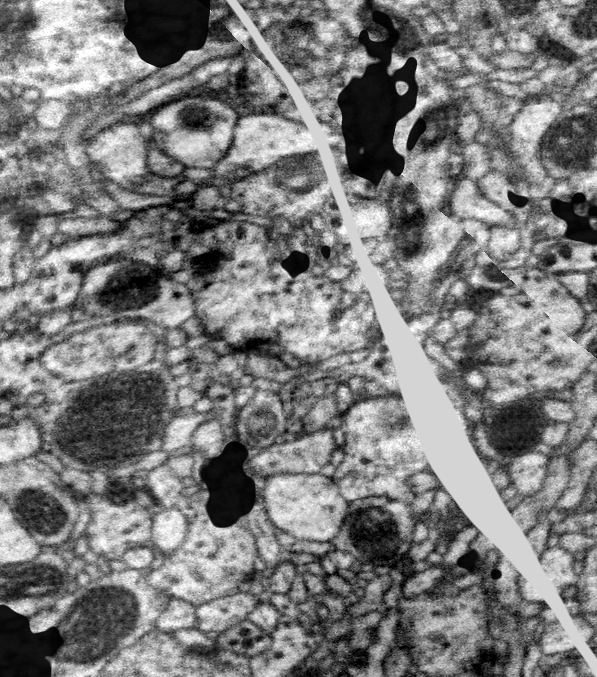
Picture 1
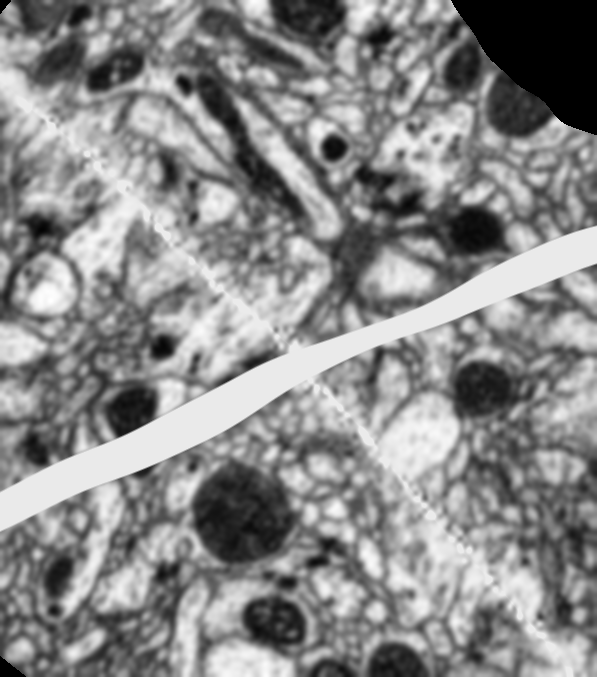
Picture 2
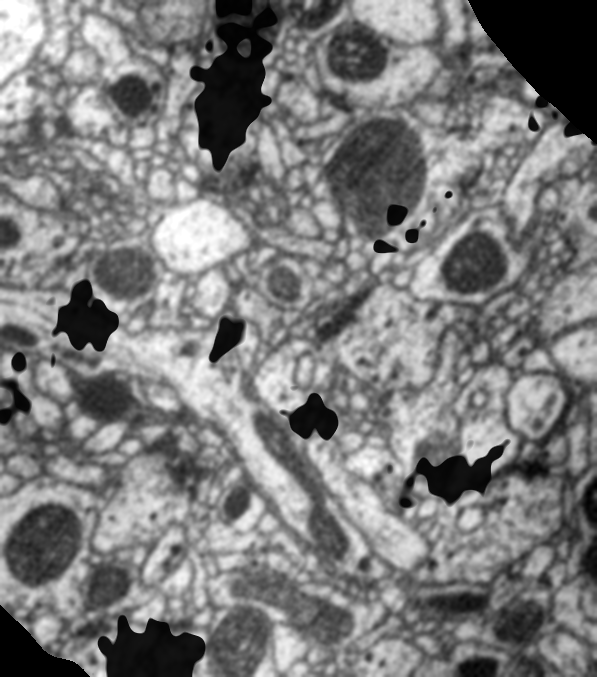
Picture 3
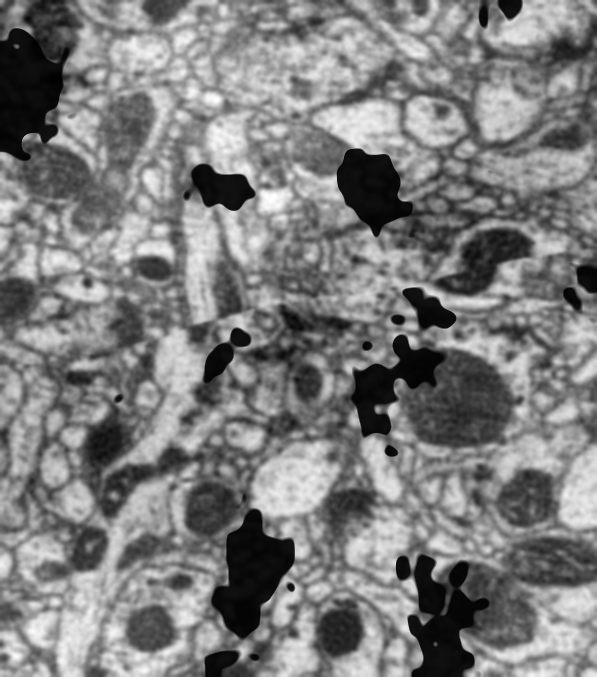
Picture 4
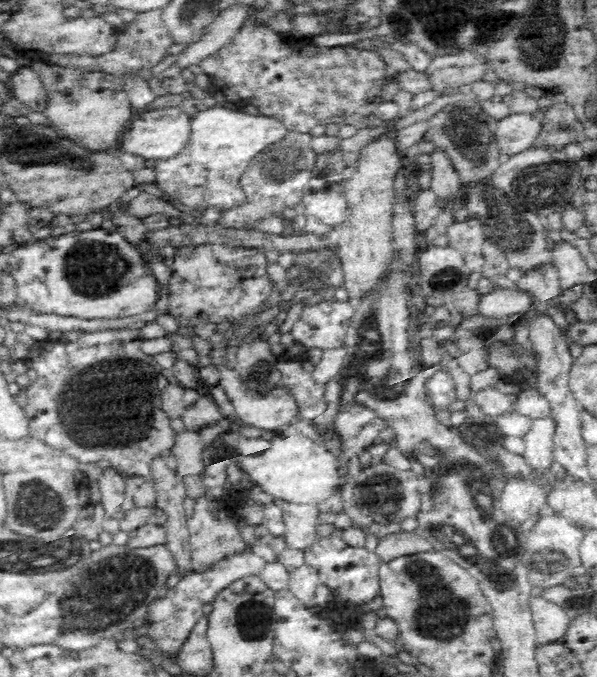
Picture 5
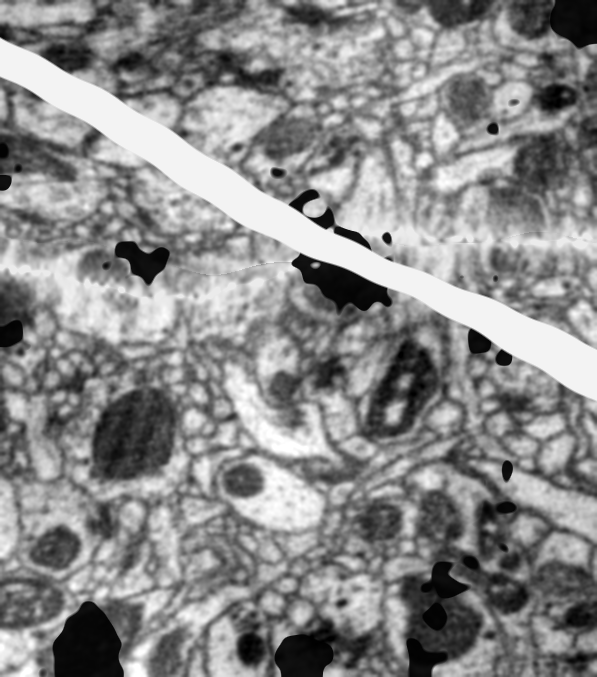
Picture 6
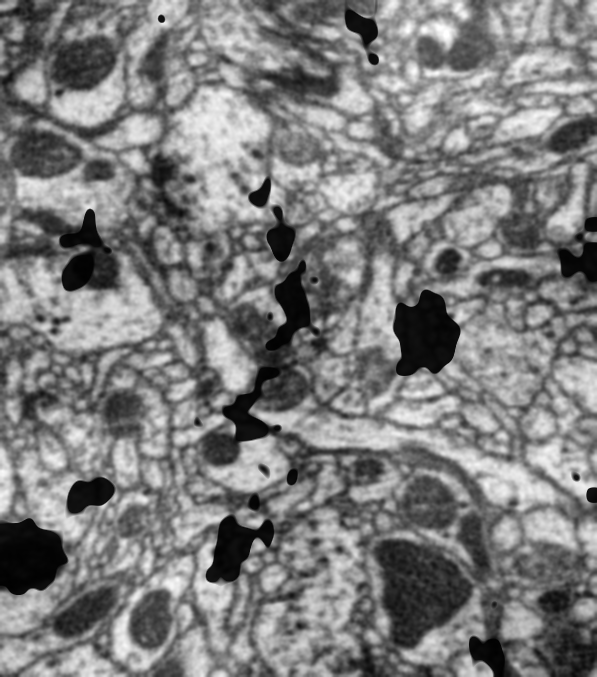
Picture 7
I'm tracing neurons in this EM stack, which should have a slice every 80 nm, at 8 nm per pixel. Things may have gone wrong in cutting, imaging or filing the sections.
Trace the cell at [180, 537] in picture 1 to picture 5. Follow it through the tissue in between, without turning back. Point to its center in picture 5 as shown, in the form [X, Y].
[188, 448]

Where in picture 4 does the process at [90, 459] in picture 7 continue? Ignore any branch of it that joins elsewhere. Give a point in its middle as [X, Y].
[465, 390]

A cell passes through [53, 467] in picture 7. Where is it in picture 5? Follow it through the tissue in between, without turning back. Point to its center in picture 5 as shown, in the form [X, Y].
[2, 413]

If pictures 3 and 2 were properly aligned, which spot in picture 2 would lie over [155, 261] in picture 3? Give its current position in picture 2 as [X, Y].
[453, 402]

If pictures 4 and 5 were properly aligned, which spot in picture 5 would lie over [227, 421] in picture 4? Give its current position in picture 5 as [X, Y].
[366, 411]

